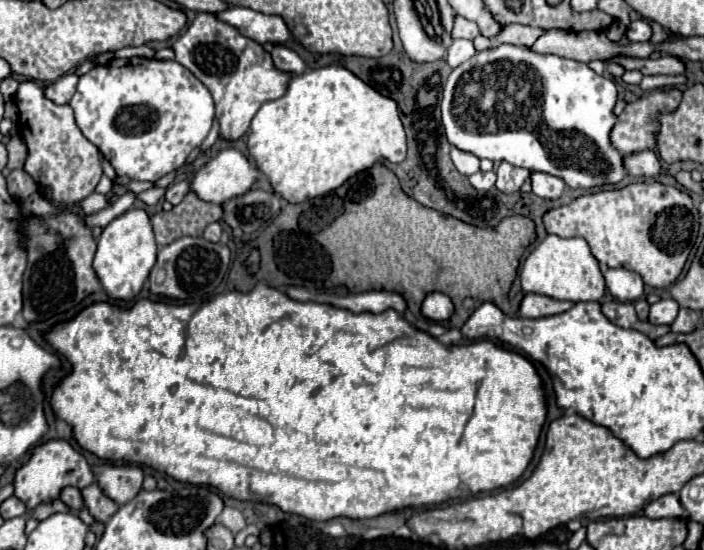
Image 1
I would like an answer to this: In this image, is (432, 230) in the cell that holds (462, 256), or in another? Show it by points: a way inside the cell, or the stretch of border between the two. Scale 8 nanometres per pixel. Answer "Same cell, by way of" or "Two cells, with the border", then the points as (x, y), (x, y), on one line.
Same cell, by way of (449, 239)

